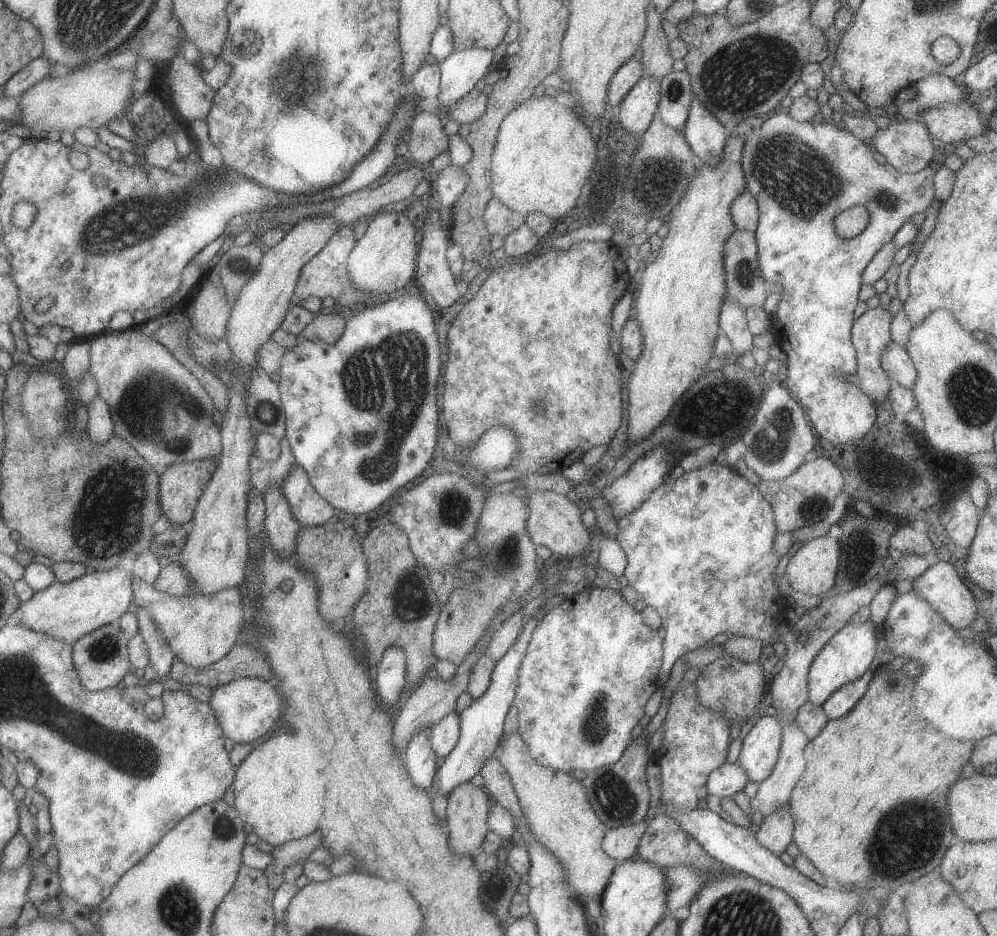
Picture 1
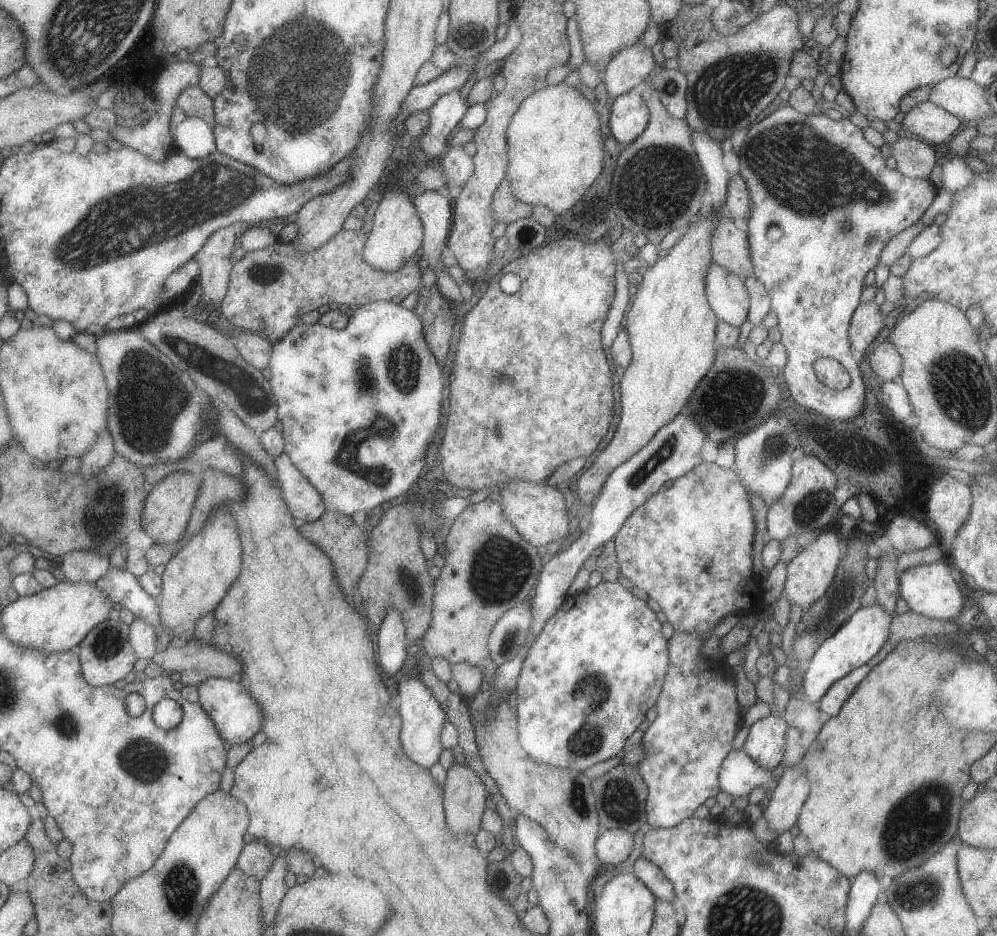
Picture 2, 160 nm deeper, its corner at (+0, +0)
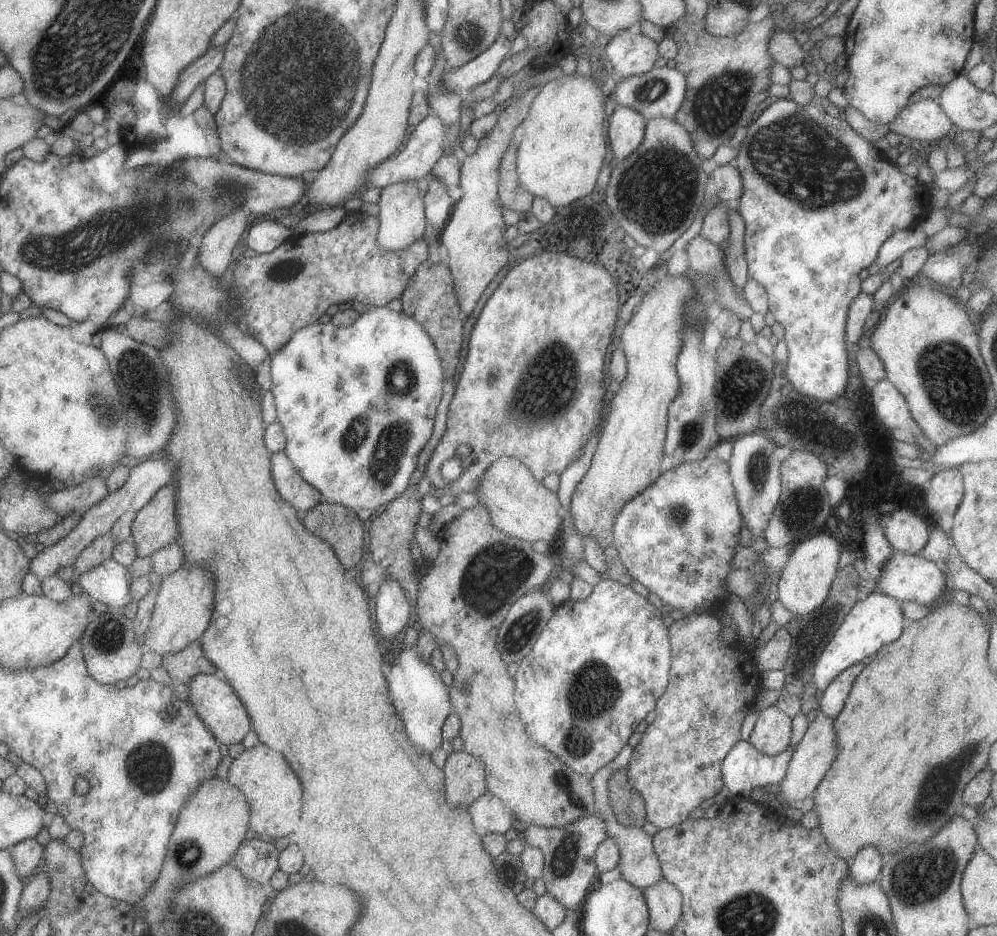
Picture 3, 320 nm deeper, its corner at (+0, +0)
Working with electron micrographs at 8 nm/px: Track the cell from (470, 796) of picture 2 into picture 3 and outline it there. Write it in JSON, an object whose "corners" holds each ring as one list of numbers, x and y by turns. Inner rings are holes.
{"corners":[[464,750,447,756,443,770,448,804,468,806,488,791,485,764]]}

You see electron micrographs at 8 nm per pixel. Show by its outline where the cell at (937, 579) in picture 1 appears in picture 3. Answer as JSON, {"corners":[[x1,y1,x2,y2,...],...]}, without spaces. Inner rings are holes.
{"corners":[[900,552,893,554,881,566,879,573,874,574,877,582,877,590,887,595,893,596,900,602,909,601,918,602,924,607,932,607,933,602,940,602,942,591,945,589,946,576,944,572,934,561,929,561,918,555,909,555,908,553]]}

